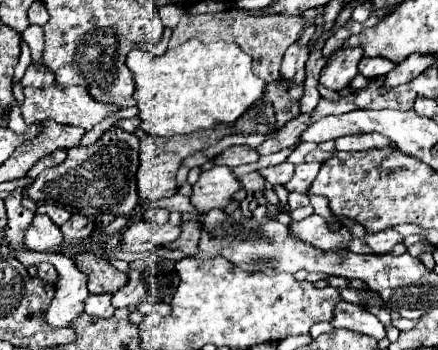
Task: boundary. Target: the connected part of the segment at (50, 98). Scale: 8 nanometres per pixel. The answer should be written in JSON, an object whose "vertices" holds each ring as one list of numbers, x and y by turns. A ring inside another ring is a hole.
{"vertices":[[50,86,44,90,36,90,36,88,24,88,24,104,22,104,22,116,26,120,26,124,32,122,40,122,40,120,54,120,58,124,64,126,78,126,84,132,90,132,92,126,96,126,98,122,102,122,108,116,114,116,120,108,118,106,110,106,110,104,100,104,94,98,90,98,90,92,84,86]]}

